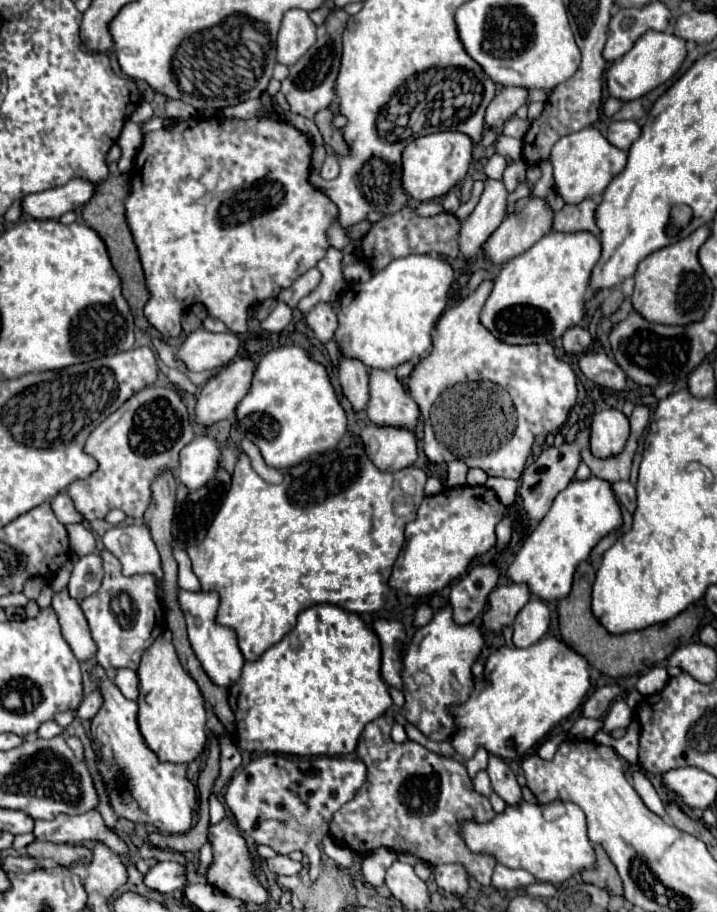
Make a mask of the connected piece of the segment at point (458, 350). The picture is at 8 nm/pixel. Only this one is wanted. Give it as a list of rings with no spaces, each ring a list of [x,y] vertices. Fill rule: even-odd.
[[[486,279],[478,289],[466,295],[460,303],[446,309],[446,313],[436,323],[432,335],[432,351],[426,355],[412,371],[408,389],[412,399],[424,413],[424,453],[430,463],[442,465],[450,463],[454,457],[464,459],[468,467],[480,467],[488,477],[510,477],[518,479],[522,475],[524,463],[532,451],[532,443],[538,435],[548,435],[558,431],[566,421],[570,409],[576,403],[576,375],[572,367],[556,357],[550,343],[544,345],[506,345],[498,341],[482,323],[480,311],[494,287],[494,279]]]

